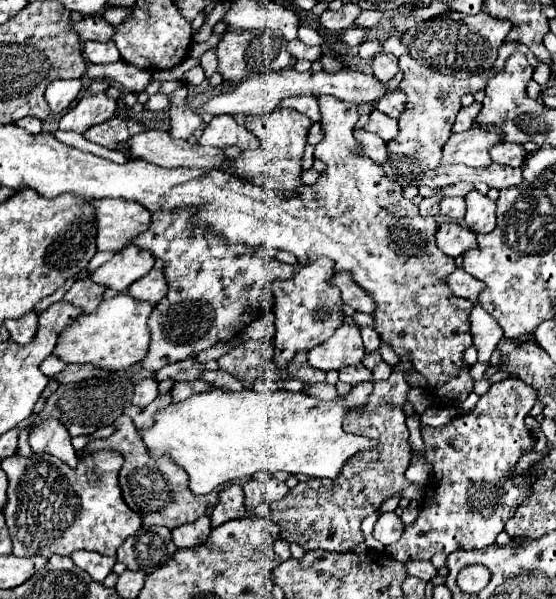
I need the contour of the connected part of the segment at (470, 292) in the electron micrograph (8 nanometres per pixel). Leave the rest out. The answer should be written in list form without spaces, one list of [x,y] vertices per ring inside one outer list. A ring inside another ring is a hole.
[[[456,267],[450,275],[444,277],[444,281],[452,289],[454,295],[470,299],[470,301],[476,301],[480,289],[484,289],[484,283],[478,281],[476,277],[472,277],[470,273],[466,273],[464,267]]]

